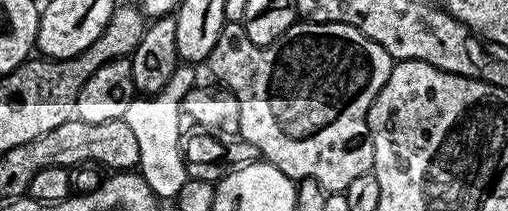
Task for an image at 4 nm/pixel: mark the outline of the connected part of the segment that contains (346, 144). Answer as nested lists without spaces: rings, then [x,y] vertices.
[[[300,19],[297,20],[295,25],[289,27],[272,45],[250,43],[243,24],[225,24],[223,31],[218,35],[218,43],[214,43],[214,51],[210,51],[206,68],[225,85],[221,86],[227,92],[232,93],[238,99],[238,104],[241,107],[239,136],[246,143],[254,143],[254,147],[258,147],[263,160],[268,161],[274,167],[278,167],[278,171],[282,171],[285,175],[291,177],[293,181],[299,183],[304,180],[316,180],[324,189],[324,192],[330,194],[343,193],[346,187],[350,187],[350,182],[353,179],[358,179],[358,175],[366,175],[372,172],[374,143],[372,142],[372,134],[368,132],[368,112],[378,95],[378,91],[382,91],[393,64],[394,58],[378,43],[374,43],[374,39],[362,35],[357,29],[350,27],[346,23],[318,23],[317,21]]]

